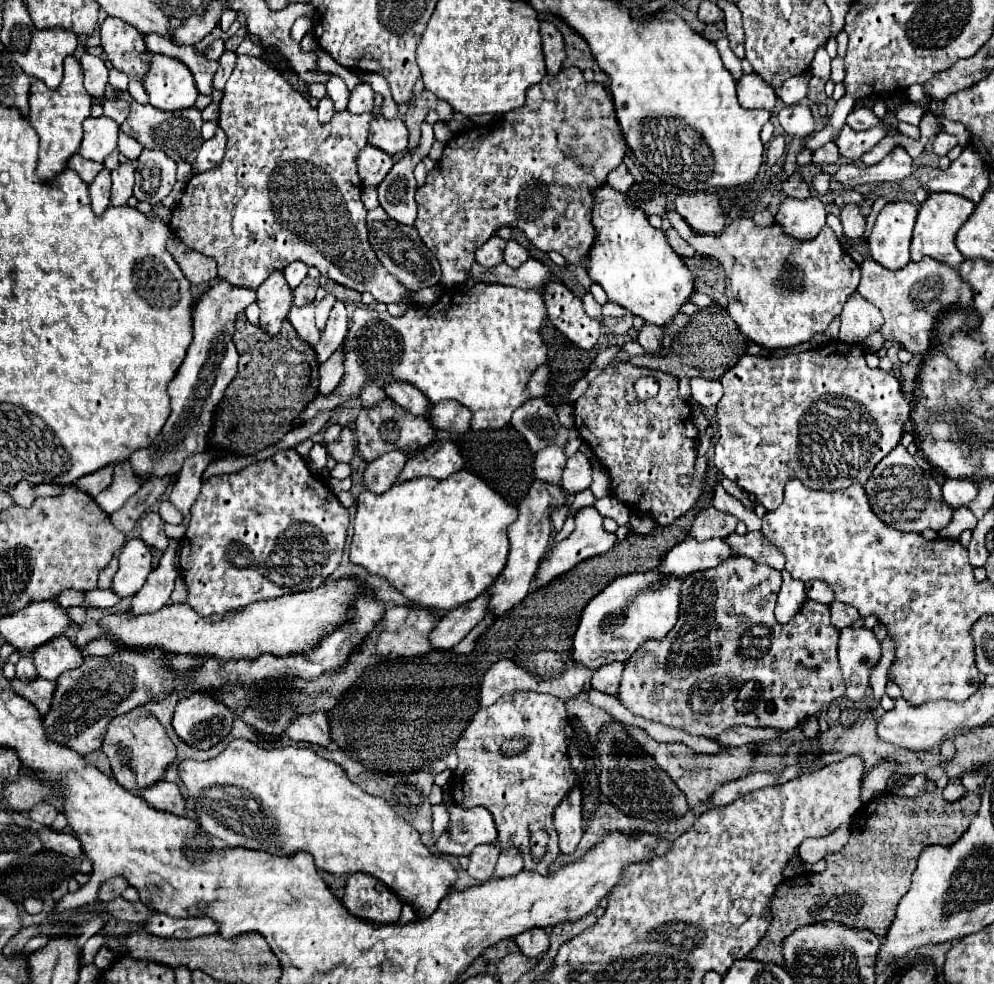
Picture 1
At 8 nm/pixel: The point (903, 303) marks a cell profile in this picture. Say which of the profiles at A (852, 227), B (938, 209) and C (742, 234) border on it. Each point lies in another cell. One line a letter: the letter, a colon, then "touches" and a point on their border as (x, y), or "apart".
A: apart
B: touches (936, 261)
C: touches (859, 277)

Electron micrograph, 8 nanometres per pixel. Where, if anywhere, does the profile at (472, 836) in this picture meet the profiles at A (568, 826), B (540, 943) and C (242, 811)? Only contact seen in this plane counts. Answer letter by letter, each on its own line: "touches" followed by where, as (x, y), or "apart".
A: apart
B: apart
C: touches (435, 851)

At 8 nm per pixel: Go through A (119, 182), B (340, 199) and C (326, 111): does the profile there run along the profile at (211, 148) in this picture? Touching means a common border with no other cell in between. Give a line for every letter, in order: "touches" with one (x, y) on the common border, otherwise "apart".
A: apart
B: touches (222, 156)
C: apart

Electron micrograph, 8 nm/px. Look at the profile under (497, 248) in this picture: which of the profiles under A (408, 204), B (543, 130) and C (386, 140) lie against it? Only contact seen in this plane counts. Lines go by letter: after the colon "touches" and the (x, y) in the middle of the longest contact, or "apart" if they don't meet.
A: apart
B: touches (481, 245)
C: apart

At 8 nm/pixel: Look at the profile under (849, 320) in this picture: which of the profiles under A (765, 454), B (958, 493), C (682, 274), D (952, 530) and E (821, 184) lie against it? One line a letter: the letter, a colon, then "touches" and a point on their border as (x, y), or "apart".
A: touches (849, 343)
B: apart
C: apart
D: apart
E: apart

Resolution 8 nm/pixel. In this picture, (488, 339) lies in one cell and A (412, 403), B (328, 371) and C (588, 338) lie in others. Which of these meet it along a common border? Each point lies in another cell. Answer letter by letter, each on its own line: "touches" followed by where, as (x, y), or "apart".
A: touches (412, 385)
B: touches (342, 374)
C: touches (545, 306)

